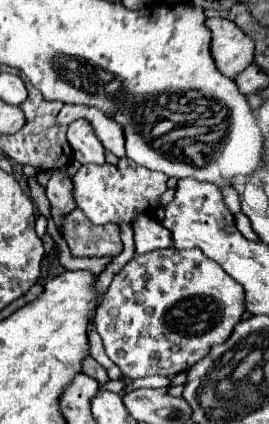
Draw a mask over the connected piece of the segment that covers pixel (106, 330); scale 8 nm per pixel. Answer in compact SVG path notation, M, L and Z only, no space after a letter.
M155 249L143 255L135 253L133 259L113 277L99 307L95 309L93 321L103 339L105 353L121 369L123 377L133 381L149 375L171 377L191 369L211 351L213 345L221 345L229 339L245 311L243 287L231 279L221 265L203 257L201 249Z

